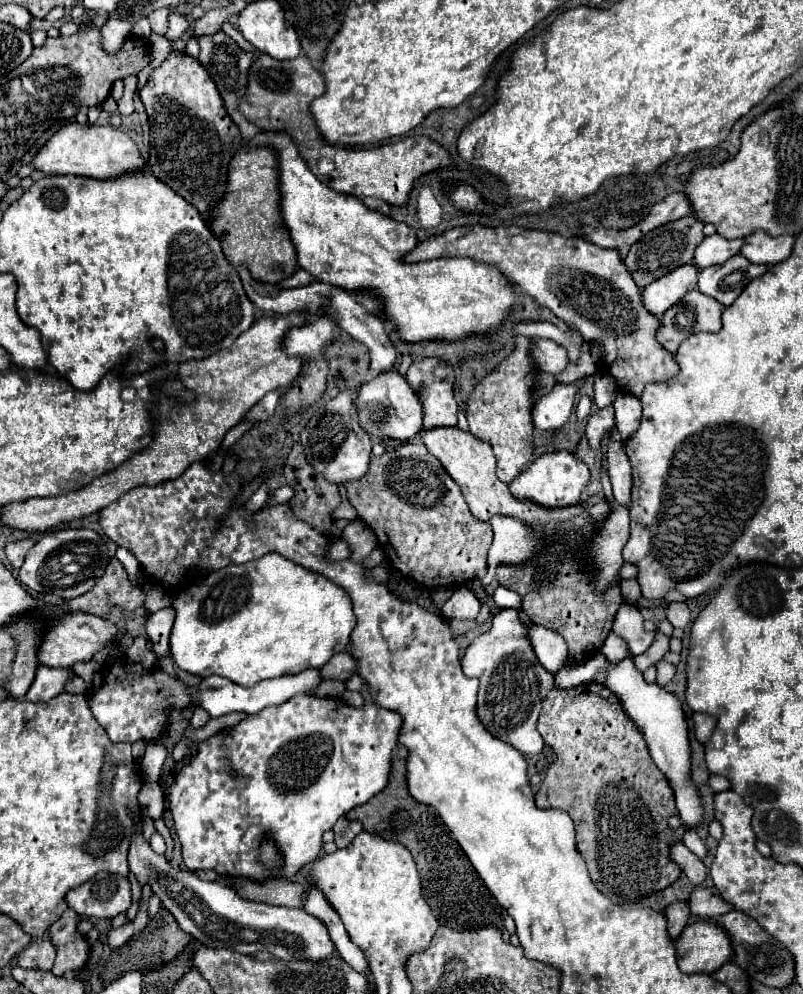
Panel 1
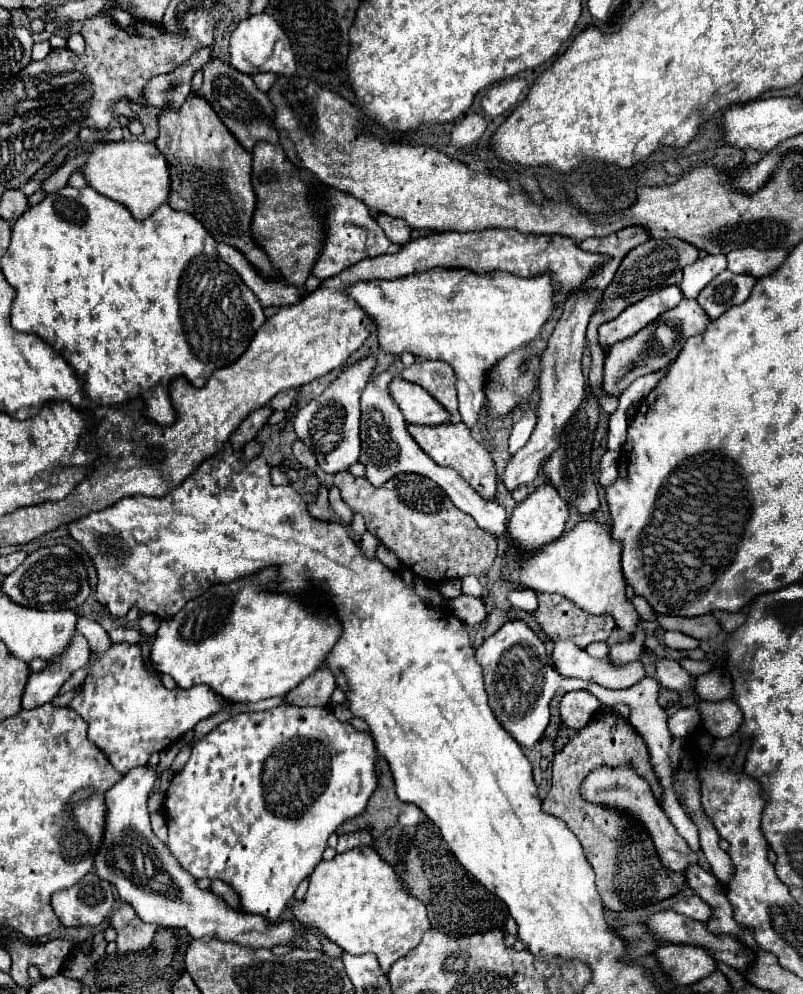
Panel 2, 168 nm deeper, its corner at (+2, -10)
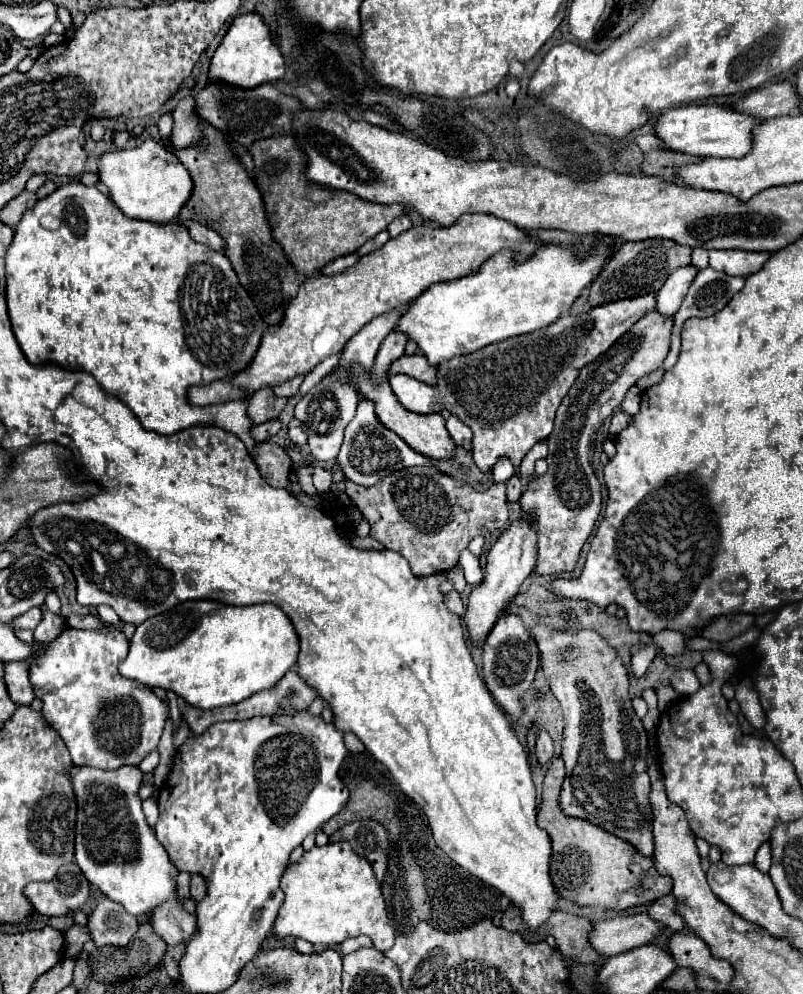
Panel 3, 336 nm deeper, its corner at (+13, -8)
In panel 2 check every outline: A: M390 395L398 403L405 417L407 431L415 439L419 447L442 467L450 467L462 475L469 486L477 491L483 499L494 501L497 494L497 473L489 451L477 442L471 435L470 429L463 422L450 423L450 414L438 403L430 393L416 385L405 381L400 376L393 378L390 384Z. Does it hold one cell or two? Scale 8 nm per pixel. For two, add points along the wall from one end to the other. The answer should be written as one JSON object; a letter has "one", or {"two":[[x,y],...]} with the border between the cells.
{"A":{"two":[[449,422],[441,422],[435,425],[413,425],[409,422],[406,423]]}}

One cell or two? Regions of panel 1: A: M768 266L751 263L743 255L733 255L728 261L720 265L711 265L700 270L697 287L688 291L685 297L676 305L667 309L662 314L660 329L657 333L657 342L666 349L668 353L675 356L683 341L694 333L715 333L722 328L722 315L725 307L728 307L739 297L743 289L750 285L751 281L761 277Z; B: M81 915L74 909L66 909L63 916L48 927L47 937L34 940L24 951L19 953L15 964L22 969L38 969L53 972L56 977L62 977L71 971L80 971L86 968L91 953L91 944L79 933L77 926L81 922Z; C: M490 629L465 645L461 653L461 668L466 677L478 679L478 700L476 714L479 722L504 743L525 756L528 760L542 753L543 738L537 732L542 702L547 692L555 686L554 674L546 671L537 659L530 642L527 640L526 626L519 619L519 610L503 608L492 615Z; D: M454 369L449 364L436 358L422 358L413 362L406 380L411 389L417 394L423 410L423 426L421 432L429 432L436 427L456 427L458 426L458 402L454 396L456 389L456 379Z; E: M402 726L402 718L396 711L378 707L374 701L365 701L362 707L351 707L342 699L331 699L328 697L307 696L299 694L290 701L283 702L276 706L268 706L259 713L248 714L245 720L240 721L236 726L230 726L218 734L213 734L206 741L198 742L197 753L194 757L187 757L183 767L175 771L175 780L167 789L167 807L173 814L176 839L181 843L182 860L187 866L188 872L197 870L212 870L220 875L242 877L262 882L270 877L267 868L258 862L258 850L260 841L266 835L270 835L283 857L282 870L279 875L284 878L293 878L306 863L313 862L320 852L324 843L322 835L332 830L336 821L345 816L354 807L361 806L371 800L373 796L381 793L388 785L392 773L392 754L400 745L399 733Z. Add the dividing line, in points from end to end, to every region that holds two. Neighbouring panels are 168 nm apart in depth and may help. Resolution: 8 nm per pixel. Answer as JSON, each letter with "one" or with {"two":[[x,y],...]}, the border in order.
{"A":{"two":[[696,288],[712,296],[725,306]]},"B":{"two":[[47,937],[55,950],[52,971]]},"C":"one","D":"one","E":"one"}

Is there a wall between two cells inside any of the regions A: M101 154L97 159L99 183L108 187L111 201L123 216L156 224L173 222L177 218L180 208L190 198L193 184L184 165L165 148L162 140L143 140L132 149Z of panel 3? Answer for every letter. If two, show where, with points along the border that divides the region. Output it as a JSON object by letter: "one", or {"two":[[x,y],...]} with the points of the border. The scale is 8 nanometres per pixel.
{"A":"one"}

